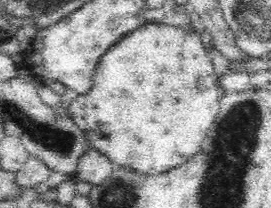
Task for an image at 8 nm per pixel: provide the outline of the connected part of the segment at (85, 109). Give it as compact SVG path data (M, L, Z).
M148 24L144 28L137 29L126 36L124 40L120 40L116 45L110 48L108 53L101 57L100 63L93 73L93 86L86 92L80 93L71 102L66 102L72 119L76 122L76 126L86 135L90 146L96 149L103 157L106 157L115 169L126 169L126 171L134 172L138 176L160 176L169 172L180 165L184 165L192 155L196 155L200 151L202 141L206 139L208 129L212 127L214 119L217 119L218 112L221 108L221 98L218 92L218 75L214 72L212 59L209 51L202 44L200 35L194 31L182 31L180 28L162 27L160 24Z

